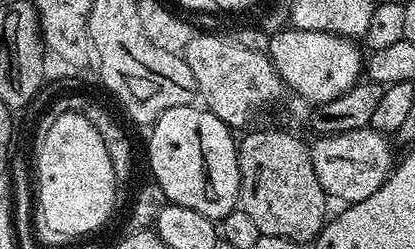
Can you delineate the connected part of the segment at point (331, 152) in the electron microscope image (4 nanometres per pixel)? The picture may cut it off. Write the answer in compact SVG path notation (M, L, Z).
M370 126L325 135L316 140L316 143L310 144L310 149L317 181L321 181L323 192L332 200L340 199L340 204L360 203L365 201L365 197L373 197L393 170L391 147L387 144L390 142L379 132L372 131Z

